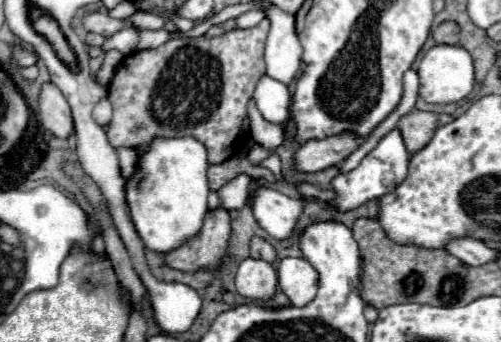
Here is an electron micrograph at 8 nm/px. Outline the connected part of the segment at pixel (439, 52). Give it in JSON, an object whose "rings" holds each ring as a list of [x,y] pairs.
{"rings":[[[435,45],[431,47],[425,57],[421,59],[421,65],[417,69],[419,73],[419,95],[427,103],[445,105],[445,103],[457,103],[465,99],[475,85],[475,73],[473,73],[473,59],[469,51],[465,51],[461,45]]]}

